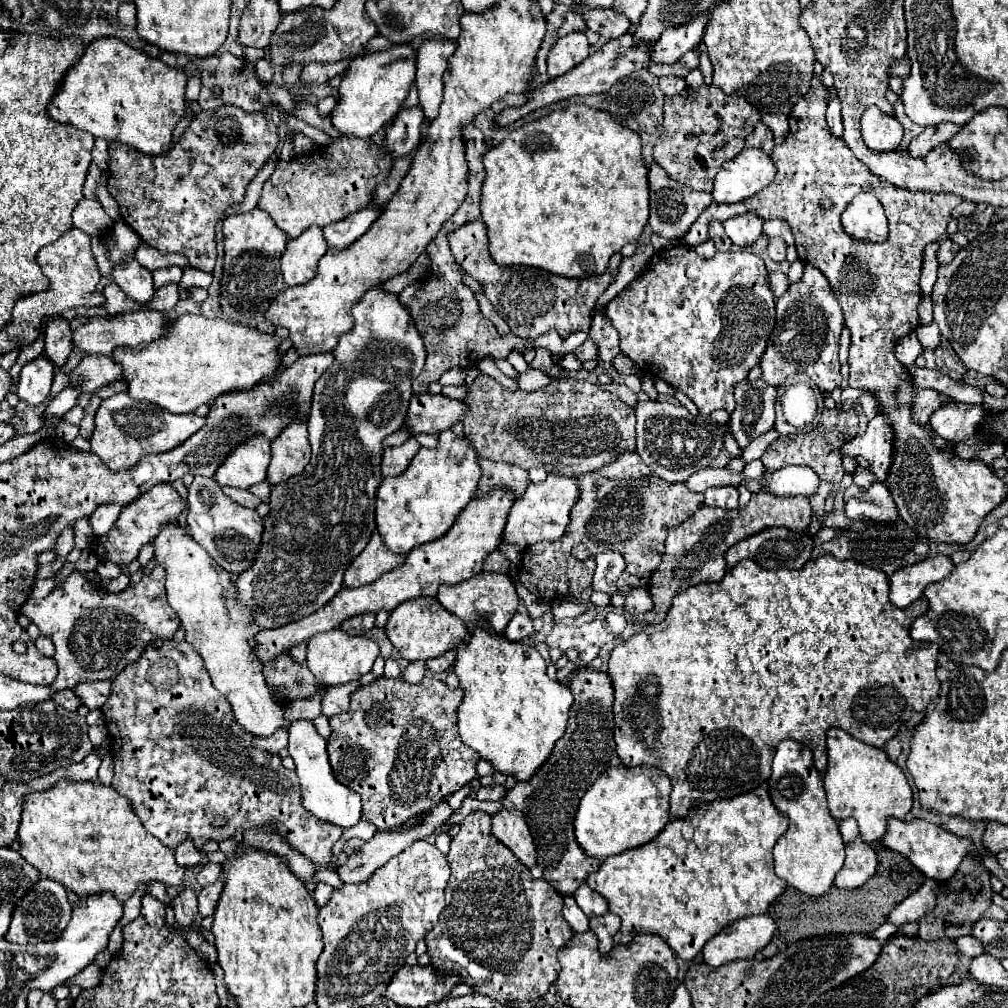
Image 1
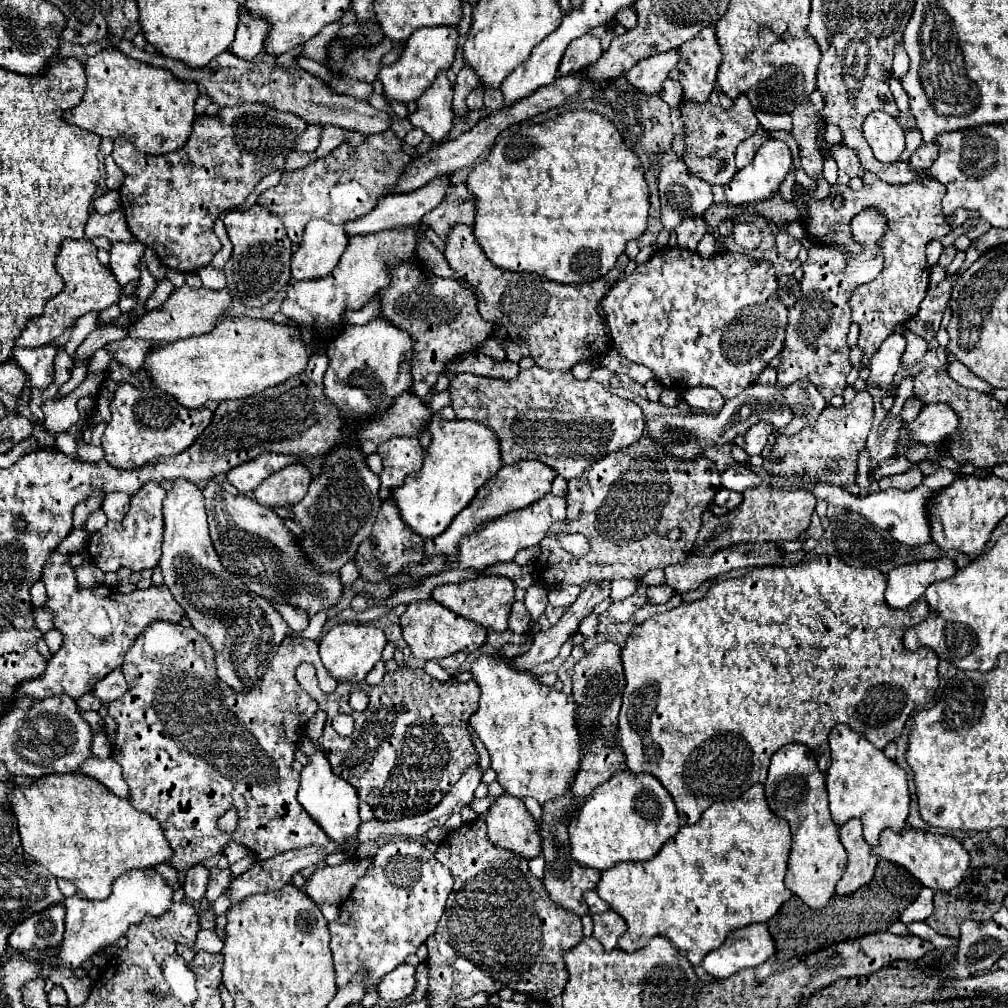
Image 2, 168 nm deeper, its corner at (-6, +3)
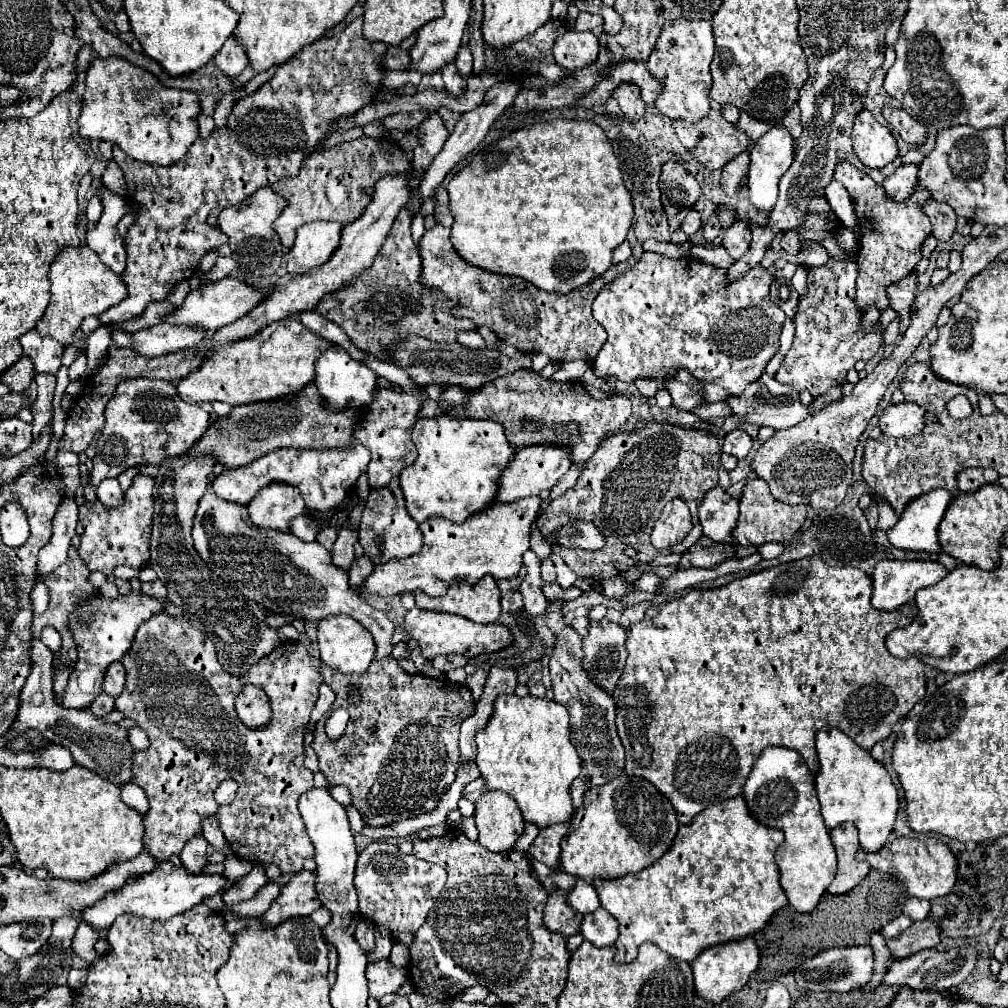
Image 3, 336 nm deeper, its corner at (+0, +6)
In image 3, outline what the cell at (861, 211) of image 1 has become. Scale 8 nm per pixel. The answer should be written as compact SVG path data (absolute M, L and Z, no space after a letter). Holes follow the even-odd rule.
M843 227L835 239L843 249L845 259L839 261L829 257L827 265L807 269L807 293L799 299L791 319L795 325L795 339L779 371L775 373L779 383L785 383L793 389L807 389L813 397L819 397L831 387L841 385L847 371L859 359L871 359L881 347L881 333L877 331L877 325L861 329L861 313L855 309L855 281L859 275L857 237L853 229Z

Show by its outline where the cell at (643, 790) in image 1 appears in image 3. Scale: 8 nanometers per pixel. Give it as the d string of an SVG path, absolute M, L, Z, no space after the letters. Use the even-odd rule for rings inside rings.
M621 775L605 785L591 787L585 793L583 813L581 813L581 809L577 811L575 825L569 829L567 837L563 837L563 841L561 841L559 863L565 873L577 875L581 879L585 879L585 877L615 879L615 877L621 877L627 873L641 871L641 869L649 867L653 861L657 861L671 847L677 829L679 829L679 821L675 819L673 805L647 779Z

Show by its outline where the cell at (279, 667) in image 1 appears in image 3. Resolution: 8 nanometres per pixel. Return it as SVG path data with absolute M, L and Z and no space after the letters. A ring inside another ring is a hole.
M159 613L139 625L135 641L123 655L121 663L127 671L127 683L123 693L115 699L115 711L121 711L127 719L135 721L135 725L149 737L147 749L133 751L131 781L145 791L149 801L149 811L143 813L143 841L151 855L155 855L157 861L171 861L173 855L183 851L189 839L203 835L201 823L207 817L213 817L221 825L237 857L251 863L275 863L283 873L303 871L305 859L315 857L315 847L307 837L297 799L313 787L313 773L305 767L295 767L291 761L303 753L303 735L319 695L319 685L323 683L319 675L319 657L313 657L307 647L297 641L281 643L245 675L235 679L235 675L221 669L215 645L207 635L181 617L175 619L167 613ZM245 685L257 685L269 697L273 717L263 729L249 729L237 717L235 699ZM225 779L237 781L237 797L229 805L217 805L213 791Z

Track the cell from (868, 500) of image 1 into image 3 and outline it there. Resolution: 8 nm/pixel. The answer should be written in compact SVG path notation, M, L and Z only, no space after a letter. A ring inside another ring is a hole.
M931 489L925 495L911 499L895 527L887 533L887 539L897 549L911 551L941 551L937 539L937 527L941 517L951 501L951 493L947 489Z

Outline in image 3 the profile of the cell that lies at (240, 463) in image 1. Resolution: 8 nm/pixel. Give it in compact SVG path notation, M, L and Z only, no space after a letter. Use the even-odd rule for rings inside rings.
M355 439L355 445L351 445L349 449L277 449L273 453L267 453L255 461L251 461L249 465L237 467L237 469L225 469L219 477L213 479L213 491L233 503L243 503L247 505L251 501L251 497L255 497L255 493L263 487L269 485L271 481L281 481L281 483L289 483L299 487L299 491L303 493L305 505L309 513L315 511L325 511L329 507L335 507L343 501L343 497L347 495L347 491L353 489L357 477L367 471L367 463L369 463L369 449L359 445L359 441Z

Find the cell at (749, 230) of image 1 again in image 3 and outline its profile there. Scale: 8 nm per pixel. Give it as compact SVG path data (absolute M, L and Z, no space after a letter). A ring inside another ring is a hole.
M743 221L733 223L723 237L723 247L729 251L729 255L733 259L743 257L743 253L749 251L749 243L751 243L751 227Z

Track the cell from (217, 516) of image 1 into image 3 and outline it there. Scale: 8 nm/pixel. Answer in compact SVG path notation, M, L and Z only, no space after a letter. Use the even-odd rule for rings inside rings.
M205 493L199 501L193 525L195 549L199 549L203 561L211 565L223 581L235 585L245 597L273 613L295 615L303 621L319 621L327 615L345 613L371 631L379 659L391 655L391 635L395 631L391 619L349 591L347 571L333 563L325 547L317 541L307 543L291 531L253 527L249 521L247 505L225 501L215 493Z

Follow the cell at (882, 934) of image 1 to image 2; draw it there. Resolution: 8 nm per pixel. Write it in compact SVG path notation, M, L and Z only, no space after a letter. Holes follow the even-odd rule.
M923 888L921 894L917 896L917 900L915 900L911 906L907 906L907 910L903 912L901 922L903 922L903 924L923 922L923 920L927 920L931 914L933 914L933 890L931 890L931 888Z

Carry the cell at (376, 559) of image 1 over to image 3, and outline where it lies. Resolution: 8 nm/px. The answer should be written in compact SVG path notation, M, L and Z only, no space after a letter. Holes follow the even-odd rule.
M391 481L391 485L385 485L383 489L375 489L367 497L367 505L361 517L359 525L359 543L365 549L365 555L373 561L373 565L387 563L393 559L403 559L419 553L421 549L421 531L411 517L407 517L403 493L399 489L399 481Z

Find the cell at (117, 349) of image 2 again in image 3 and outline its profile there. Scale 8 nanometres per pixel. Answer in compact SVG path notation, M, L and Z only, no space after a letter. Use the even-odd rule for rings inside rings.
M159 323L131 333L131 349L145 357L159 357L195 347L205 337L205 329L187 329L185 325Z

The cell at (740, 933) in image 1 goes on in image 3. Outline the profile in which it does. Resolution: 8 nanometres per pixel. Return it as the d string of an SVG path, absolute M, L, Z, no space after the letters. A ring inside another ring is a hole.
M751 935L737 939L737 941L715 945L711 949L705 949L691 963L693 977L695 977L695 991L703 999L707 999L711 1003L719 1003L725 997L729 997L731 993L743 989L743 985L749 981L751 973L757 969L757 965L759 965L759 947Z

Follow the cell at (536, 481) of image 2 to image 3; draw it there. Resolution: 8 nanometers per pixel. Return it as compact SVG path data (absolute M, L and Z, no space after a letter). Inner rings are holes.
M547 445L547 447L527 447L527 449L519 449L515 453L515 457L507 463L507 467L501 473L499 479L499 493L495 497L495 501L491 505L497 503L513 503L517 499L523 497L533 497L533 495L541 495L543 491L551 491L555 487L555 483L559 481L559 477L571 467L571 461L567 461L567 453L563 453L563 449Z

